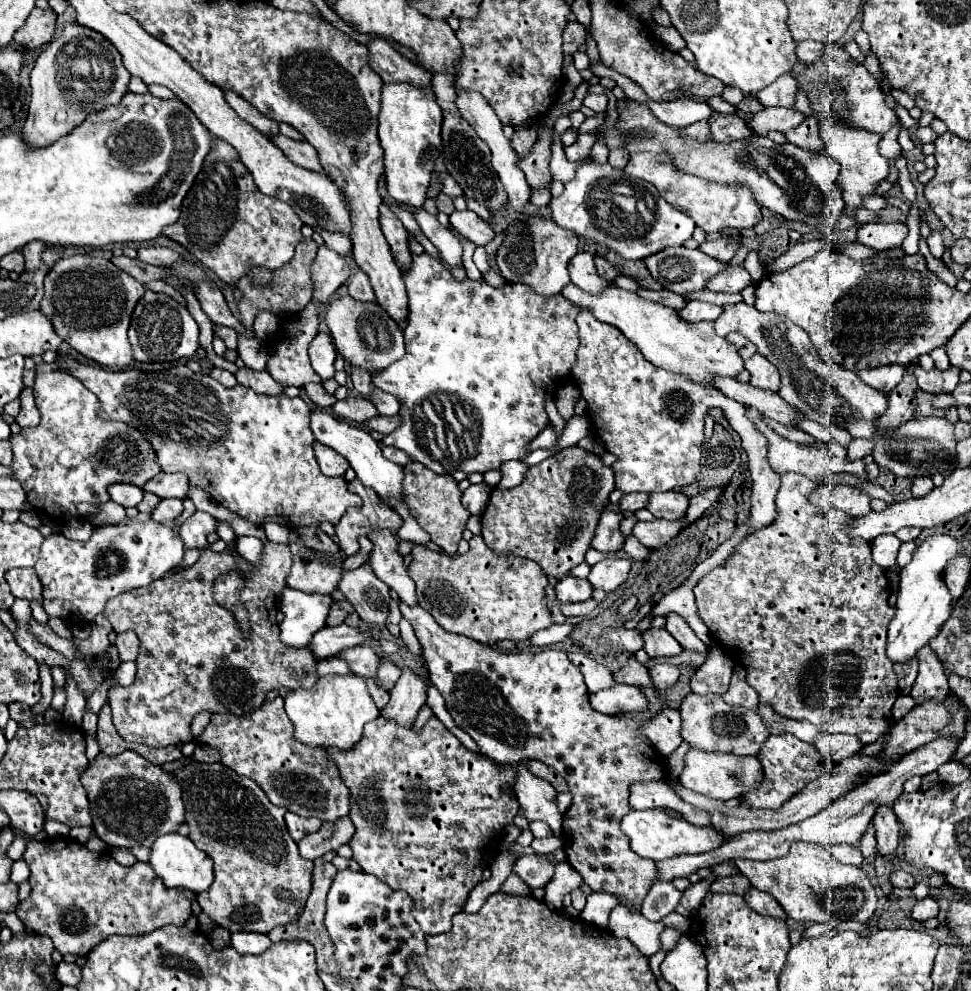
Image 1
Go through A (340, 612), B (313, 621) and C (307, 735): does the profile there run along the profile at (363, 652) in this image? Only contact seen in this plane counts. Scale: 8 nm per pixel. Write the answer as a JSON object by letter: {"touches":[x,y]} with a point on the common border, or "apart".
{"A":"apart","B":"apart","C":{"touches":[355,674]}}

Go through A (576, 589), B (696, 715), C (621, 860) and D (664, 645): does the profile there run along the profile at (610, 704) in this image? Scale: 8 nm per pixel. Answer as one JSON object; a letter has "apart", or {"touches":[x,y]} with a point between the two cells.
{"A":"apart","B":"apart","C":{"touches":[619,712]},"D":"apart"}

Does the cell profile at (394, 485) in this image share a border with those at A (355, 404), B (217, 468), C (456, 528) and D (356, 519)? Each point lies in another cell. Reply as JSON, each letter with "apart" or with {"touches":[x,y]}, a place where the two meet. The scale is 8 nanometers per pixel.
{"A":{"touches":[348,420]},"B":{"touches":[309,425]},"C":{"touches":[401,483]},"D":{"touches":[373,489]}}

